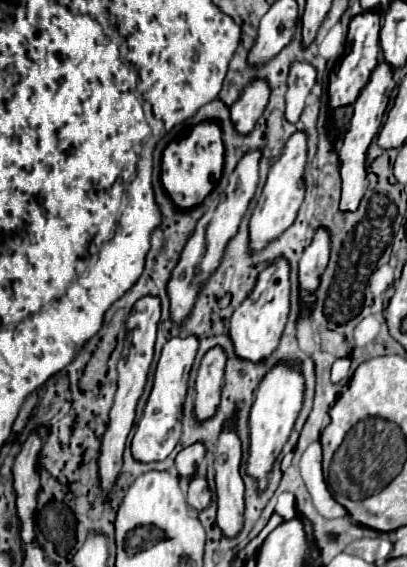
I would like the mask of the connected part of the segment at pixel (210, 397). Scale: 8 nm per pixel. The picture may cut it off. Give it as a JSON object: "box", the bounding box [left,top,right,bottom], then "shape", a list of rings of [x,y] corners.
{"box":[196,346,226,418],"shape":[[[214,346],[204,354],[196,378],[196,418],[208,418],[216,414],[216,406],[220,404],[224,364],[226,354],[220,346]]]}

